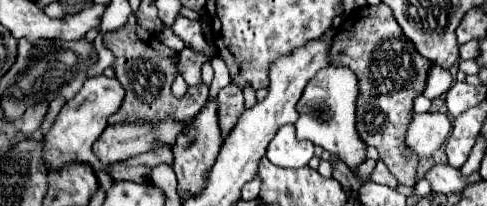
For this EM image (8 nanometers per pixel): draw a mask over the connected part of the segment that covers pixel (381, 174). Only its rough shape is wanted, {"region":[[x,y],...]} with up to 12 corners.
{"region":[[383,162],[377,164],[373,182],[397,188],[399,182]]}

